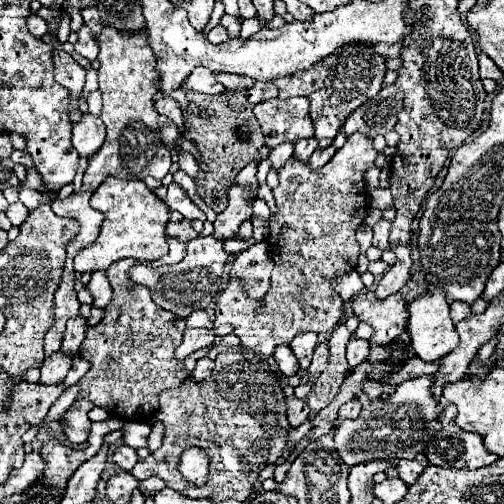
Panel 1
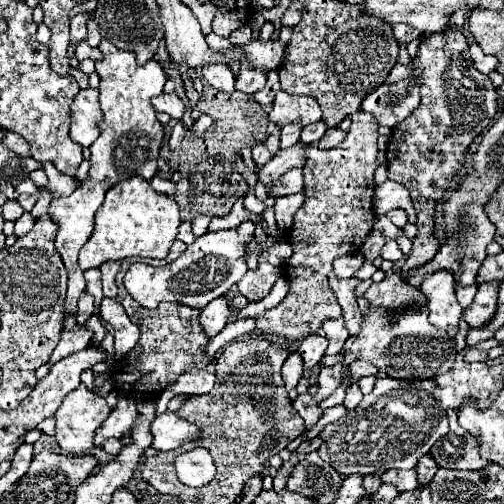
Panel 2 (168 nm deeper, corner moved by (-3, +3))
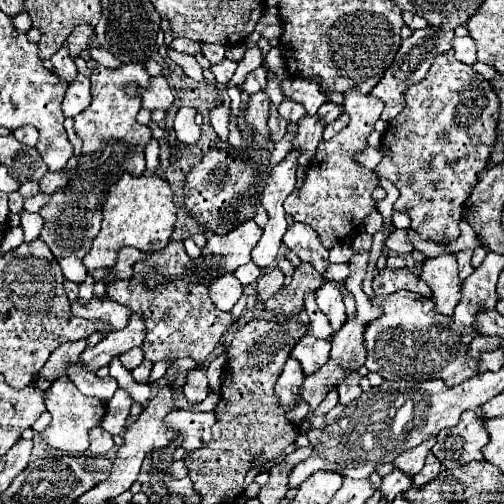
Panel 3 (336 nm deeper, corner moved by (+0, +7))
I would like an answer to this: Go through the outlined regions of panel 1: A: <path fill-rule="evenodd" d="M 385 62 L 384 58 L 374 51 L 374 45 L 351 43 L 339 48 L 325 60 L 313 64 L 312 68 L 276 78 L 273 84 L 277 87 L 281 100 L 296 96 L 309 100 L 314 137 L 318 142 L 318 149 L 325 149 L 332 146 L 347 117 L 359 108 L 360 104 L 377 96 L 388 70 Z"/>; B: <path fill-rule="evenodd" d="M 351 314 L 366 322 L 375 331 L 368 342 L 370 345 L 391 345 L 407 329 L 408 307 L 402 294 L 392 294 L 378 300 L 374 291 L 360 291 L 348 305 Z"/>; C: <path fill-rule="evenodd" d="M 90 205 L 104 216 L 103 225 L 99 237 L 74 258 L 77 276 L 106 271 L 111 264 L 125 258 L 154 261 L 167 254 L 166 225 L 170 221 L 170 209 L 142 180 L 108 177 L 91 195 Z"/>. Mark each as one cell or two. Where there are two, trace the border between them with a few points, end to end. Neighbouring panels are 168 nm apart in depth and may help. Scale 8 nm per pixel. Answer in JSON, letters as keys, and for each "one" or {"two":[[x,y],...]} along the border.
{"A":"one","B":"one","C":"one"}

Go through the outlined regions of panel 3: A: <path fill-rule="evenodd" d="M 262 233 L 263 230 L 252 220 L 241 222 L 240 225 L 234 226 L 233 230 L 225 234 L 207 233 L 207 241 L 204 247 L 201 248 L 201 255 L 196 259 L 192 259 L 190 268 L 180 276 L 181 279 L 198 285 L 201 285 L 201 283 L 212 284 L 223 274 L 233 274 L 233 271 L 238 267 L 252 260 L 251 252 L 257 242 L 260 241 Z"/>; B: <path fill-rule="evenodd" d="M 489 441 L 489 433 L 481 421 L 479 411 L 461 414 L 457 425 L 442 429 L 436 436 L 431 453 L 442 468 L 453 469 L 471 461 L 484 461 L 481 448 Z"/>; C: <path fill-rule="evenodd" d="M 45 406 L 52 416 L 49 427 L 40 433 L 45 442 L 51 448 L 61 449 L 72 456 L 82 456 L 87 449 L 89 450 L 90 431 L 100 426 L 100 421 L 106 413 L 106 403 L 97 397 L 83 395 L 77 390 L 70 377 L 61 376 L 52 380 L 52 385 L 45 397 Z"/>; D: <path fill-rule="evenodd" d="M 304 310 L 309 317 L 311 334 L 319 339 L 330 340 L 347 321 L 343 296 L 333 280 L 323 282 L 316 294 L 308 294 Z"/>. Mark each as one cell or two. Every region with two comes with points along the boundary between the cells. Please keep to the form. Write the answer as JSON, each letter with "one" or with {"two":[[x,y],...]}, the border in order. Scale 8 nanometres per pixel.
{"A":"one","B":"one","C":"one","D":{"two":[[316,294],[316,305],[328,320],[332,334]]}}

